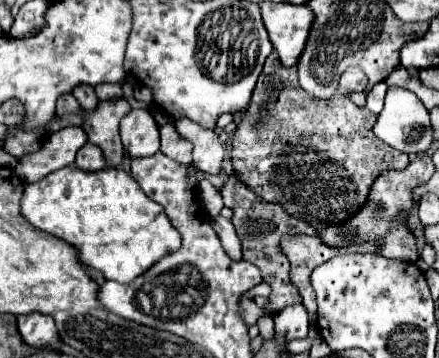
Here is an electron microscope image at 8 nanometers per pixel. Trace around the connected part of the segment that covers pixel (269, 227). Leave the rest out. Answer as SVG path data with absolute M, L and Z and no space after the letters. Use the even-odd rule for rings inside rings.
M235 174L229 178L229 182L221 190L221 194L223 194L225 206L233 210L231 220L233 220L235 232L243 244L243 260L255 264L261 270L263 280L271 286L267 310L283 310L291 304L299 304L297 298L301 300L301 296L299 296L299 290L295 286L291 286L289 260L281 252L281 238L285 234L311 236L311 234L315 234L315 230L307 222L301 222L301 220L295 220L293 216L287 216L287 212L283 212L283 208L279 208L279 204L269 204L269 202L261 200L259 196L255 196L255 192L251 192L245 184L239 184Z

